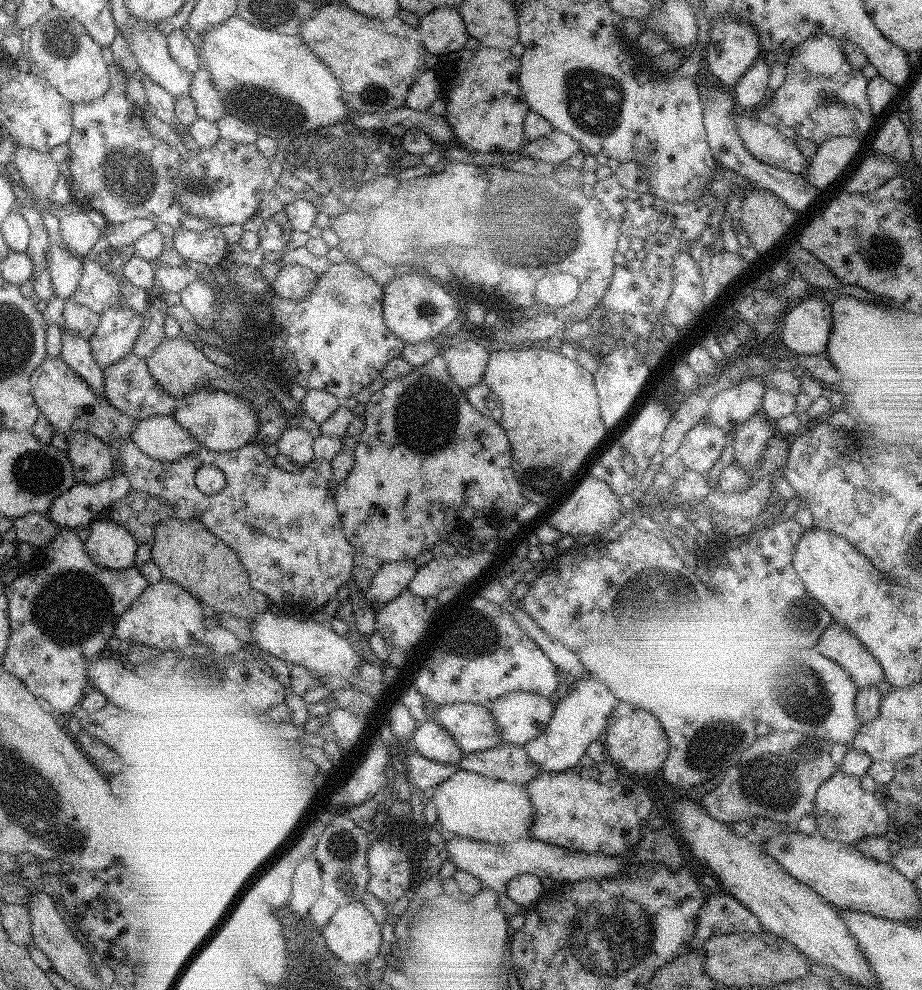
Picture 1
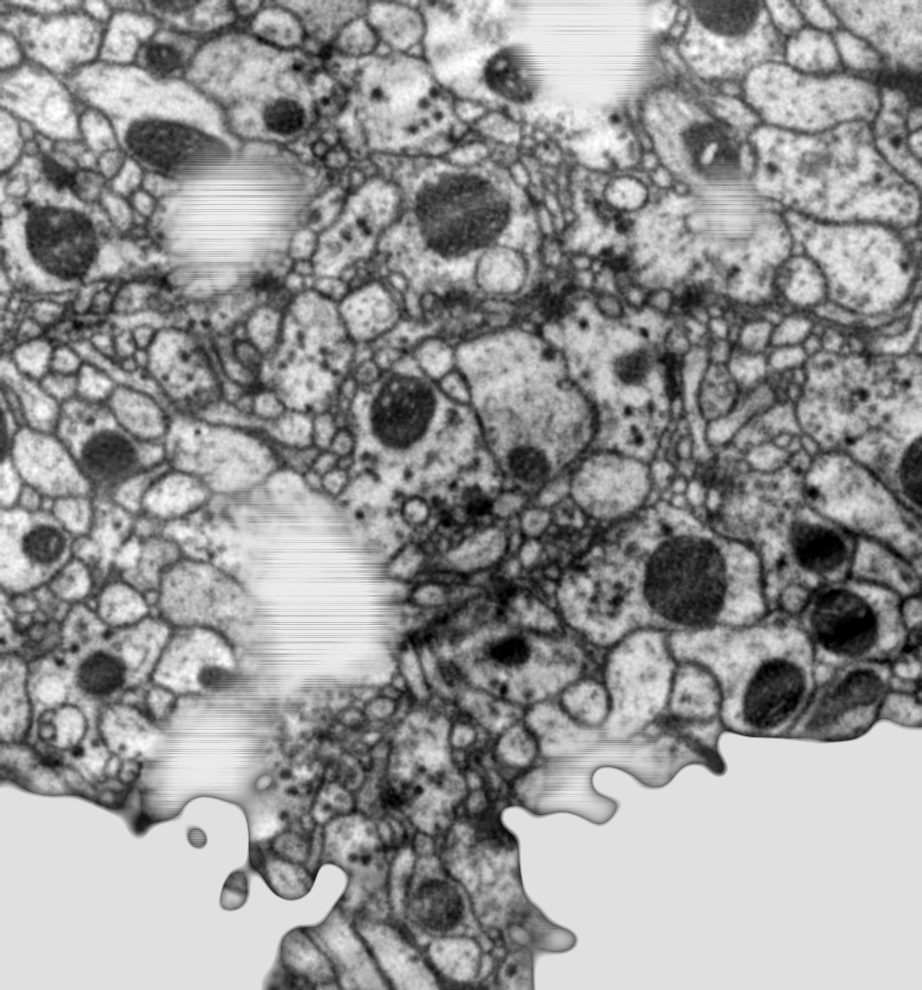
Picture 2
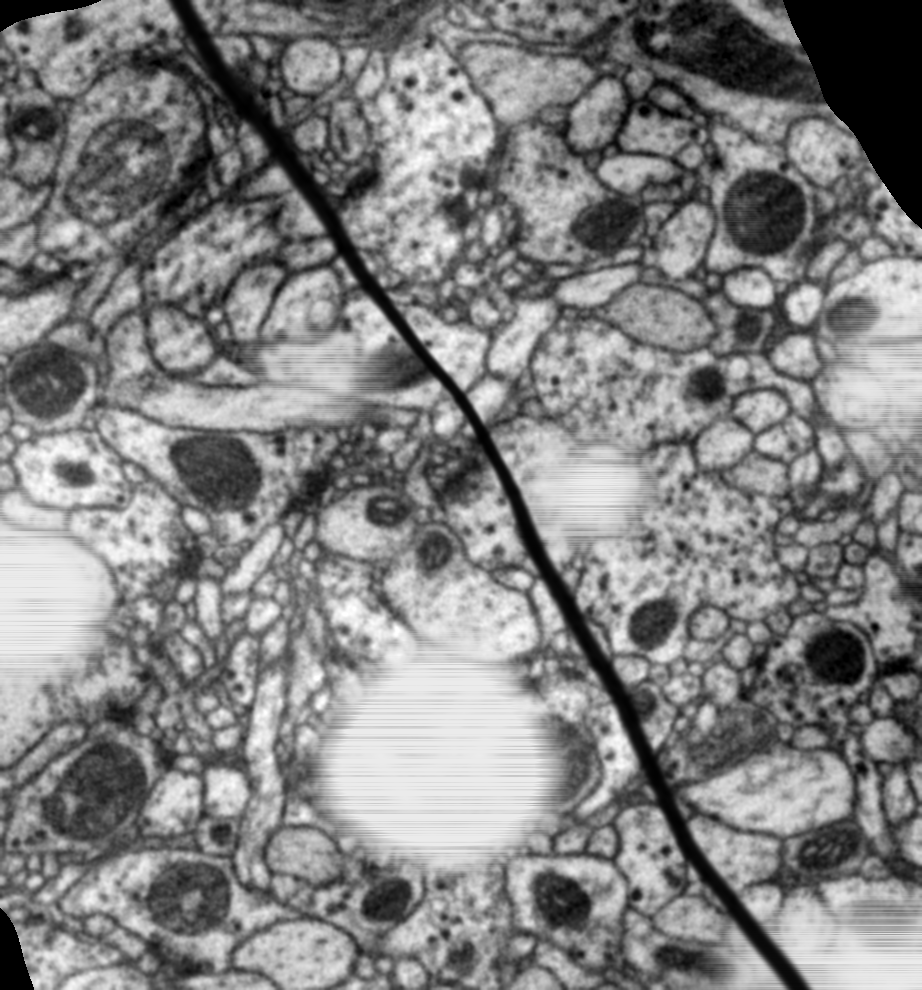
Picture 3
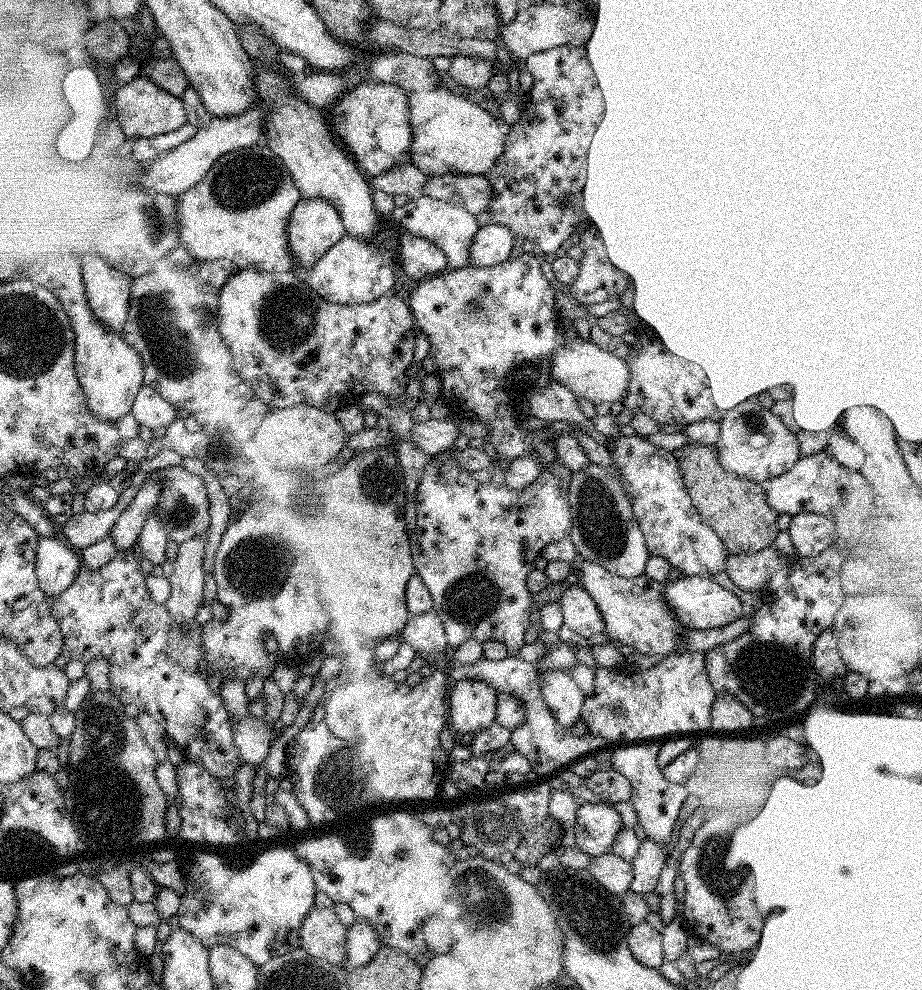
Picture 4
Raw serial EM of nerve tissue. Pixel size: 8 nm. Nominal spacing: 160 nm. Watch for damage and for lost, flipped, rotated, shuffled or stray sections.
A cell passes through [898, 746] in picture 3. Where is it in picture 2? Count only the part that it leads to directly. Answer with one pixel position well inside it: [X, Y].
[29, 92]

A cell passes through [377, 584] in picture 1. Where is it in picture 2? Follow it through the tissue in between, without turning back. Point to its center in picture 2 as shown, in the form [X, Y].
[405, 566]

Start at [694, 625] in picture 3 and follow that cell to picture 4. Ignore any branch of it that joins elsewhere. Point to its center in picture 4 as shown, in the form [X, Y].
[562, 697]

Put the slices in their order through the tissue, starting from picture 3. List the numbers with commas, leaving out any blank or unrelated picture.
3, 1, 2, 4

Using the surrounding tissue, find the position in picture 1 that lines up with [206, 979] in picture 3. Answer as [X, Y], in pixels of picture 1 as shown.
[901, 171]

